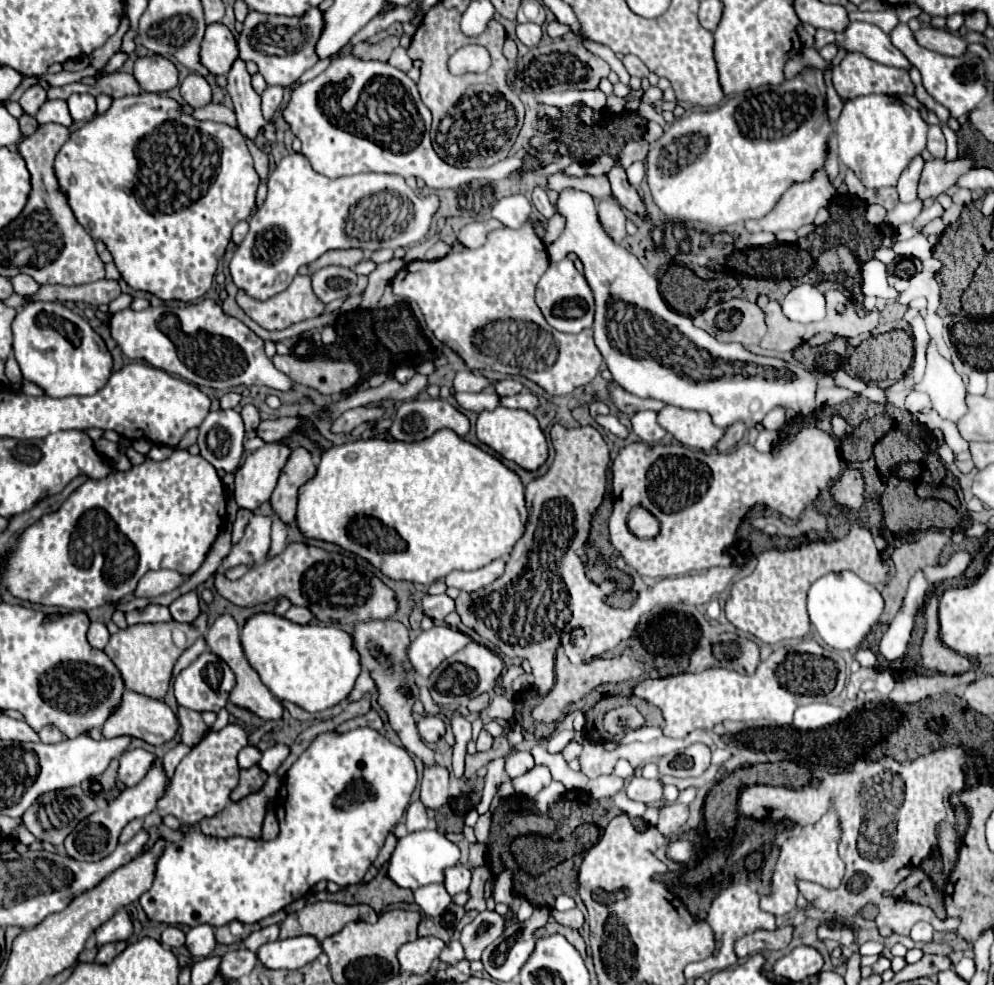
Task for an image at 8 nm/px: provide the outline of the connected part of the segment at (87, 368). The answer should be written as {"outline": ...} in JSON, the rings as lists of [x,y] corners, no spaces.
{"outline":[[[29,302],[13,324],[13,354],[25,380],[41,386],[47,396],[85,396],[105,386],[111,374],[111,352],[85,318],[61,302]]]}

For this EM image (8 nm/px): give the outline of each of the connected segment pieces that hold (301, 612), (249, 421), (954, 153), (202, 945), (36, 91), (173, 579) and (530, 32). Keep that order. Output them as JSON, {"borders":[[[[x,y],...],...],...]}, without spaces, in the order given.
{"borders":[[[[291,606],[283,616],[295,624],[309,624],[313,620],[313,614],[301,606]]],[[[245,404],[243,410],[241,410],[241,418],[245,422],[245,430],[247,430],[247,436],[253,436],[257,426],[261,424],[261,416],[259,416],[259,410],[253,406],[253,404]]],[[[948,125],[941,126],[942,132],[946,139],[947,150],[945,159],[954,160],[958,156],[958,142],[956,133]]],[[[201,924],[201,926],[195,926],[187,932],[187,950],[191,952],[193,958],[207,958],[213,948],[215,948],[215,936],[213,936],[213,928],[207,926],[207,924]]],[[[35,84],[29,90],[25,90],[25,94],[19,98],[19,104],[21,104],[21,108],[23,108],[23,112],[27,116],[35,116],[45,100],[47,100],[45,88],[39,86],[39,84]]],[[[157,570],[157,572],[147,572],[135,590],[137,598],[155,598],[161,594],[167,594],[183,584],[183,576],[177,574],[175,570]]],[[[527,22],[527,24],[517,24],[517,38],[525,44],[525,46],[537,46],[539,44],[539,40],[541,40],[541,36],[543,36],[543,30],[541,30],[541,26],[539,24],[531,24],[531,22]]]]}

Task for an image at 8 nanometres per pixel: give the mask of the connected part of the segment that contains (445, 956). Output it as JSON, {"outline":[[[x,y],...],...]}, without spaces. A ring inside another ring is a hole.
{"outline":[[[451,940],[451,942],[443,948],[439,960],[445,962],[445,964],[449,964],[449,966],[455,966],[457,962],[461,962],[461,960],[463,960],[463,946],[461,946],[461,942],[459,942],[459,940]]]}

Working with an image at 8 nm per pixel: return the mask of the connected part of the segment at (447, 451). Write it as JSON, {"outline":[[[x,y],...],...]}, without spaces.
{"outline":[[[443,428],[425,442],[413,444],[369,438],[333,446],[321,456],[317,474],[301,486],[297,524],[307,536],[335,542],[359,554],[393,580],[433,584],[453,570],[477,570],[495,558],[511,554],[527,524],[523,490],[523,482],[513,470],[459,438],[453,430]]]}

